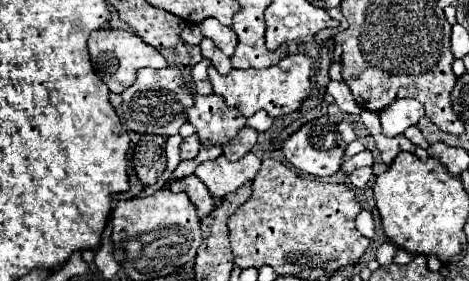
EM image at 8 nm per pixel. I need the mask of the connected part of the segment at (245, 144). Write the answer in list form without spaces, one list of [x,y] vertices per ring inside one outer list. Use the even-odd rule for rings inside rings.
[[[243,127],[235,139],[231,139],[227,143],[227,147],[223,147],[223,155],[229,161],[239,161],[245,153],[249,153],[253,149],[253,145],[257,143],[257,131],[251,127]]]

